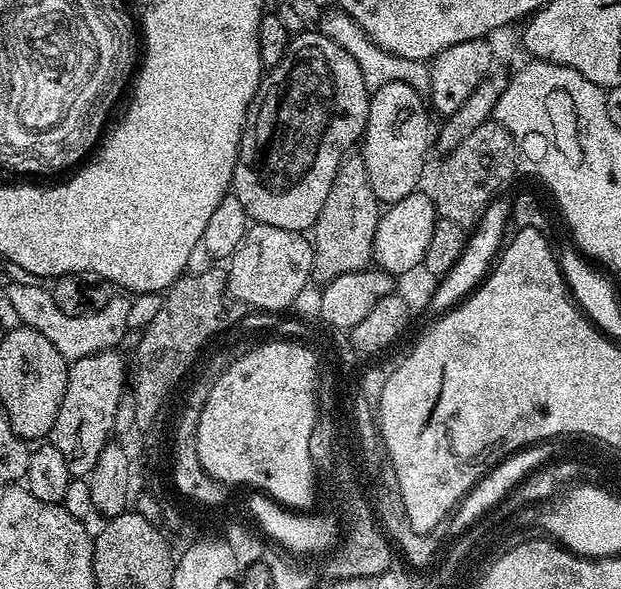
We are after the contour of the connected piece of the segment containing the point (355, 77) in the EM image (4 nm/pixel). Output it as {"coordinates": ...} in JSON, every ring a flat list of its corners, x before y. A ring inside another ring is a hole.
{"coordinates":[[316,29,305,30,298,30,290,38,283,61,272,68,273,84,265,95,265,104,257,120,255,115,248,124,247,134,242,138,231,188,232,194,243,201,243,209,253,223,275,225,275,229,291,229,302,233,315,225,323,209,323,201,327,201,327,193,331,193,331,185,341,162,364,136,371,94,364,84,359,65,347,53,347,49,341,48]]}

